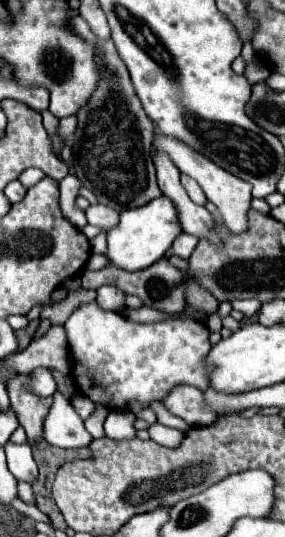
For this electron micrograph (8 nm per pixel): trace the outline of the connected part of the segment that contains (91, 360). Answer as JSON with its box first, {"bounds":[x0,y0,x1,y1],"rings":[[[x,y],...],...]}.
{"bounds":[65,301,211,411],"rings":[[[95,301],[79,305],[65,321],[65,333],[69,351],[73,357],[71,375],[85,397],[97,405],[105,405],[111,411],[127,411],[131,403],[149,407],[153,401],[163,401],[177,385],[193,385],[201,391],[209,387],[209,369],[205,355],[211,349],[209,329],[201,321],[193,319],[167,319],[159,323],[133,323],[117,311],[105,311]]]}

